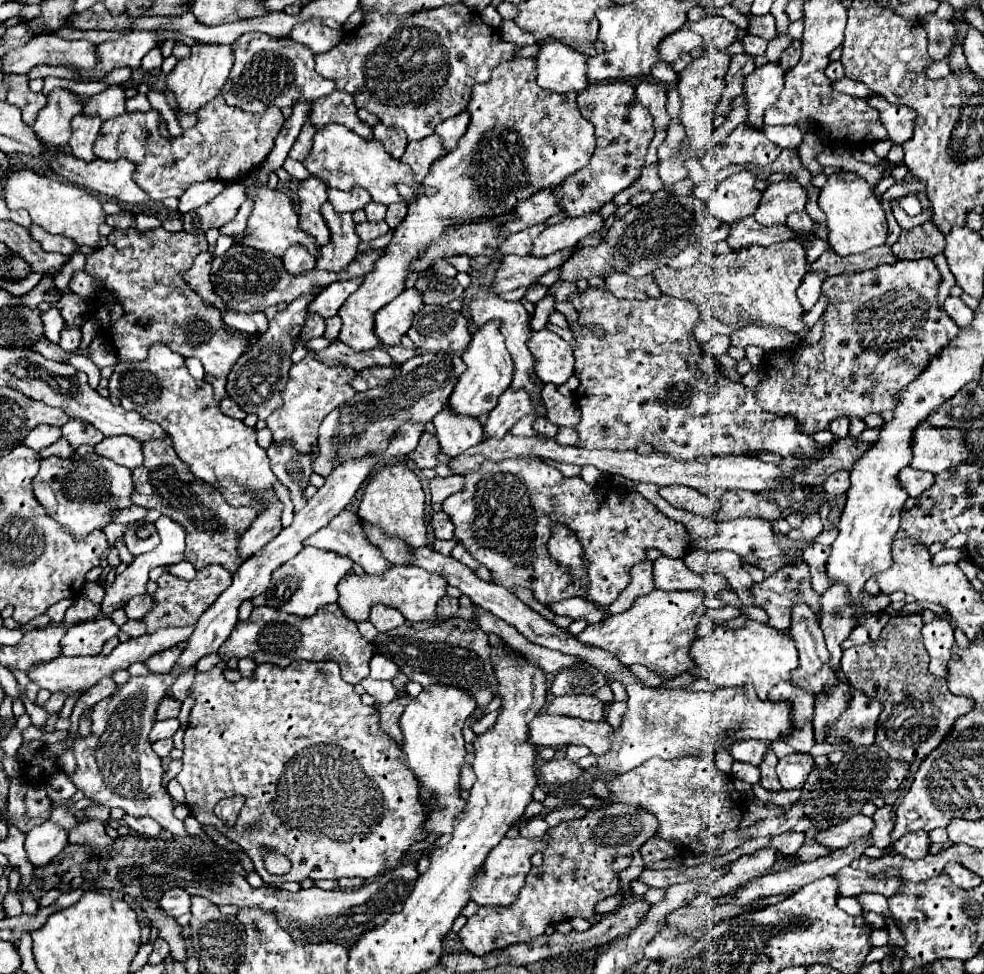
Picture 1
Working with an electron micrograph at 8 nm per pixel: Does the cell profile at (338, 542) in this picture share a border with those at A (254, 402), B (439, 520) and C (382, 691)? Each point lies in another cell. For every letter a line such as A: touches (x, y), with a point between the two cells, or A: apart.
A: apart
B: apart
C: apart

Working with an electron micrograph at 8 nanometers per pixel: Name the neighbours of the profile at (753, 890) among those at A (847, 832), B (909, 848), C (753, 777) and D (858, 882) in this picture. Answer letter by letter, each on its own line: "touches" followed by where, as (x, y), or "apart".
A: touches (844, 847)
B: apart
C: apart
D: touches (842, 868)

